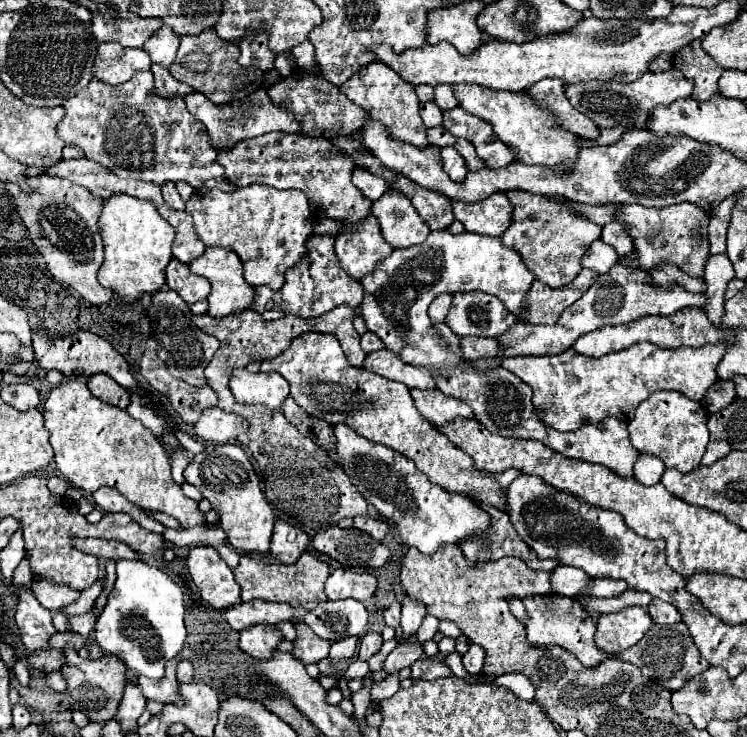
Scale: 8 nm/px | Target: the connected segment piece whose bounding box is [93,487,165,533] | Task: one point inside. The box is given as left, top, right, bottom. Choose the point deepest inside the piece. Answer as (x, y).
(108, 499)

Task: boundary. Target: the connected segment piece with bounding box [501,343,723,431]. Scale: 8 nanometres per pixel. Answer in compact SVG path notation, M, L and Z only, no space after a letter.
M637 343L599 359L567 349L551 357L509 357L501 365L533 389L533 405L545 425L557 431L575 431L587 423L599 423L605 417L629 423L639 403L655 391L679 391L693 401L701 401L707 389L715 385L715 367L721 355L723 347L711 345L701 349L661 349L653 343Z

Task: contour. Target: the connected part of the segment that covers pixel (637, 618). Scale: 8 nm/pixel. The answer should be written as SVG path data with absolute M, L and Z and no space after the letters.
M627 607L619 613L601 615L597 621L595 643L609 655L621 655L643 639L651 625L653 621L643 607Z

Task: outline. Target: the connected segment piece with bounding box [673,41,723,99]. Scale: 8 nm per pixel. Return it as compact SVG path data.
M695 41L687 47L683 47L675 59L673 65L685 73L687 79L695 83L693 97L695 99L709 99L709 95L717 93L717 81L723 73L723 69L701 49L701 41Z

